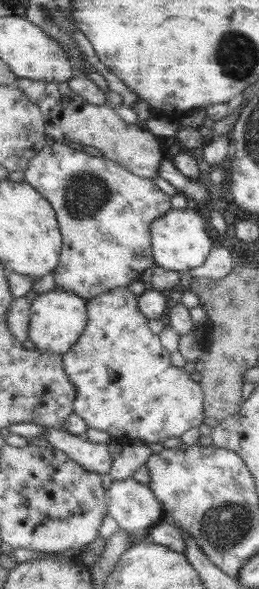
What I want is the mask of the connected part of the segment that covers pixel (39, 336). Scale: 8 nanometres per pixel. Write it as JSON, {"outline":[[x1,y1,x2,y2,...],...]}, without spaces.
{"outline":[[56,287,32,299,29,337,39,351,61,356,69,353,76,346,87,325,88,301,80,295]]}

